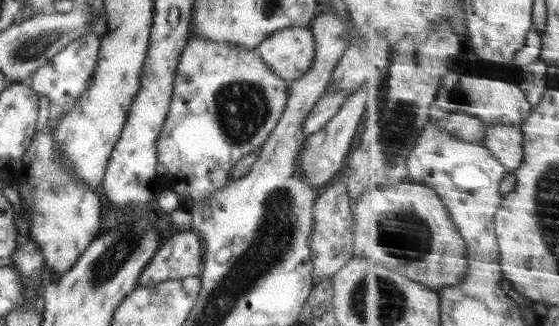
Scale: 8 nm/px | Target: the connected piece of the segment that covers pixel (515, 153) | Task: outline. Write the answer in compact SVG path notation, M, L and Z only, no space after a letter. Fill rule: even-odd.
M490 125L483 144L509 169L516 171L525 161L525 132L522 126Z

